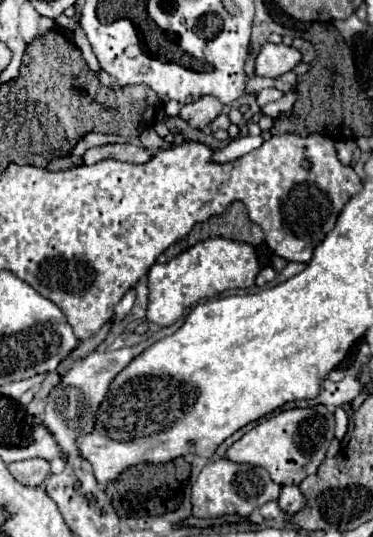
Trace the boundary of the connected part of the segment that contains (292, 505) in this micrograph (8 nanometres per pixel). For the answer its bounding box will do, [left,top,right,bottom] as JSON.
[278,485,304,513]

